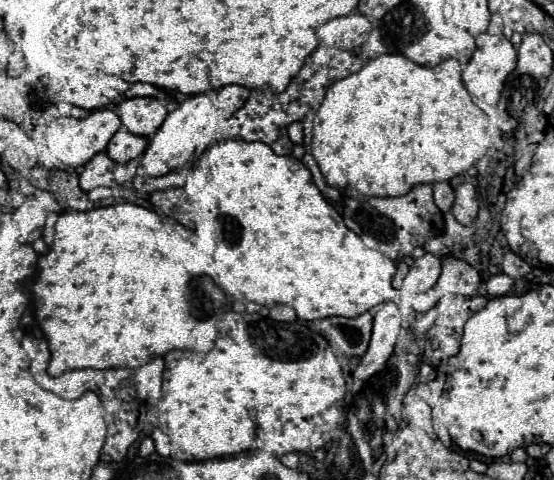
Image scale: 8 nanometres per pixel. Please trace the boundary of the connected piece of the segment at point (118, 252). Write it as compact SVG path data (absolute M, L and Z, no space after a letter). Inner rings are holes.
M128 202L60 213L54 246L40 258L38 278L36 284L32 284L35 318L52 344L48 372L60 376L72 368L138 368L174 348L190 348L196 352L212 350L220 336L220 330L212 330L212 322L220 322L232 308L234 296L208 274L208 264L196 250L192 238L194 232L170 216Z

